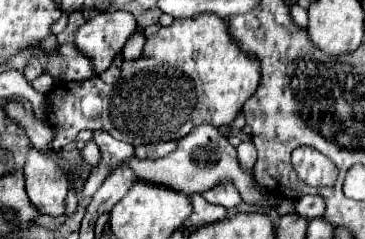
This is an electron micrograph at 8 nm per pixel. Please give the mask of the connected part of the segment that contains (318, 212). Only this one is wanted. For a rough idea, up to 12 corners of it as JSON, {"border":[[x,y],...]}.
{"border":[[303,196],[295,202],[297,214],[305,220],[323,216],[321,196]]}

